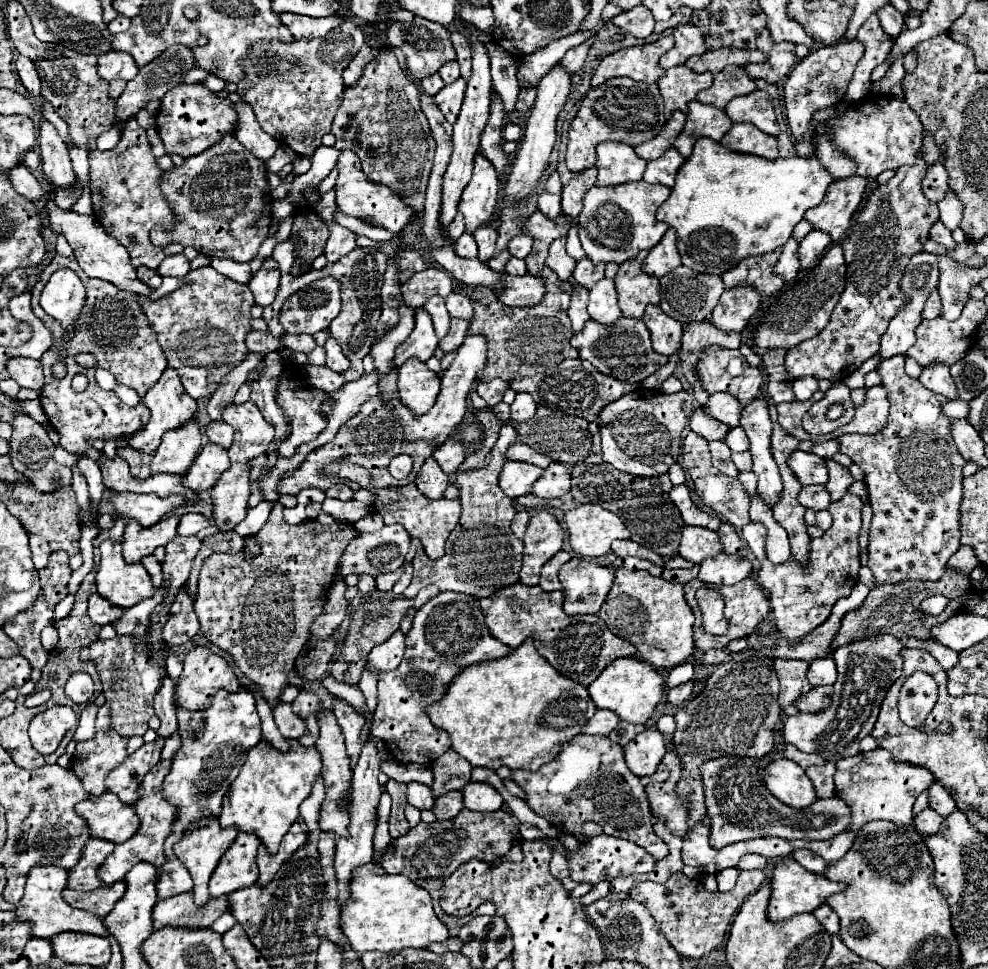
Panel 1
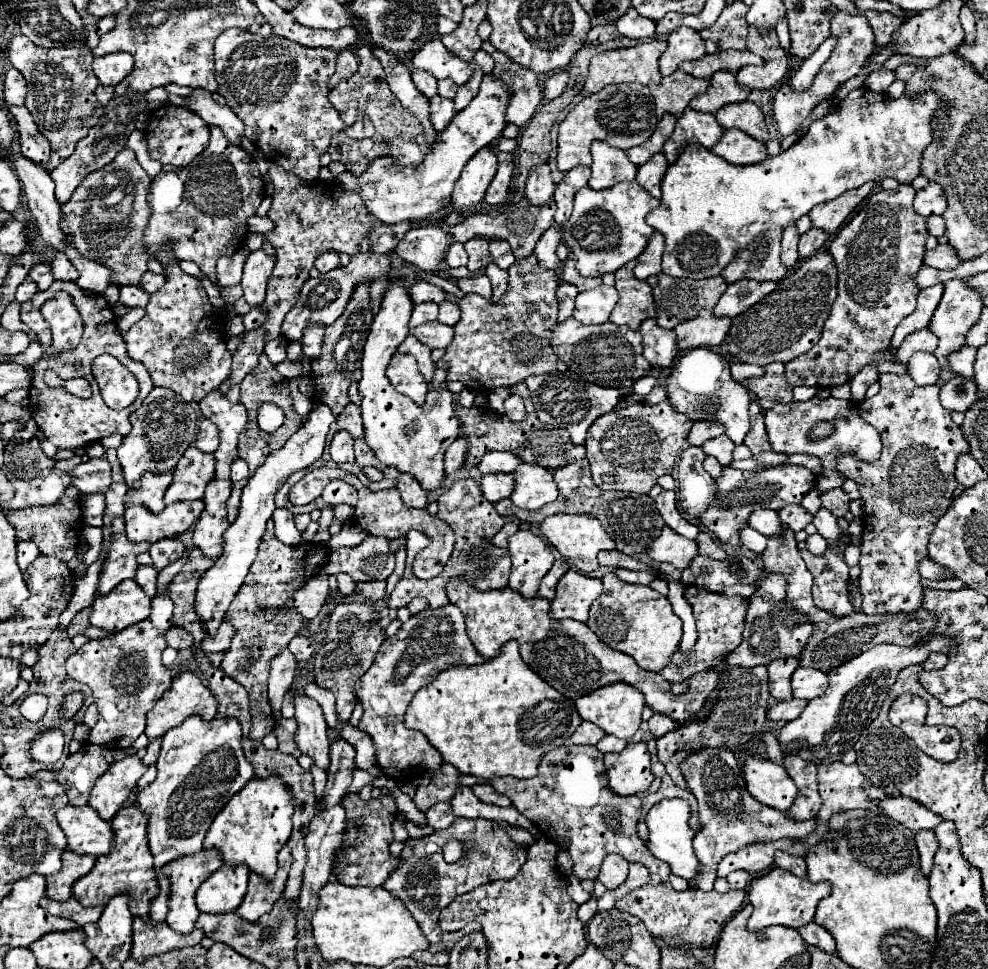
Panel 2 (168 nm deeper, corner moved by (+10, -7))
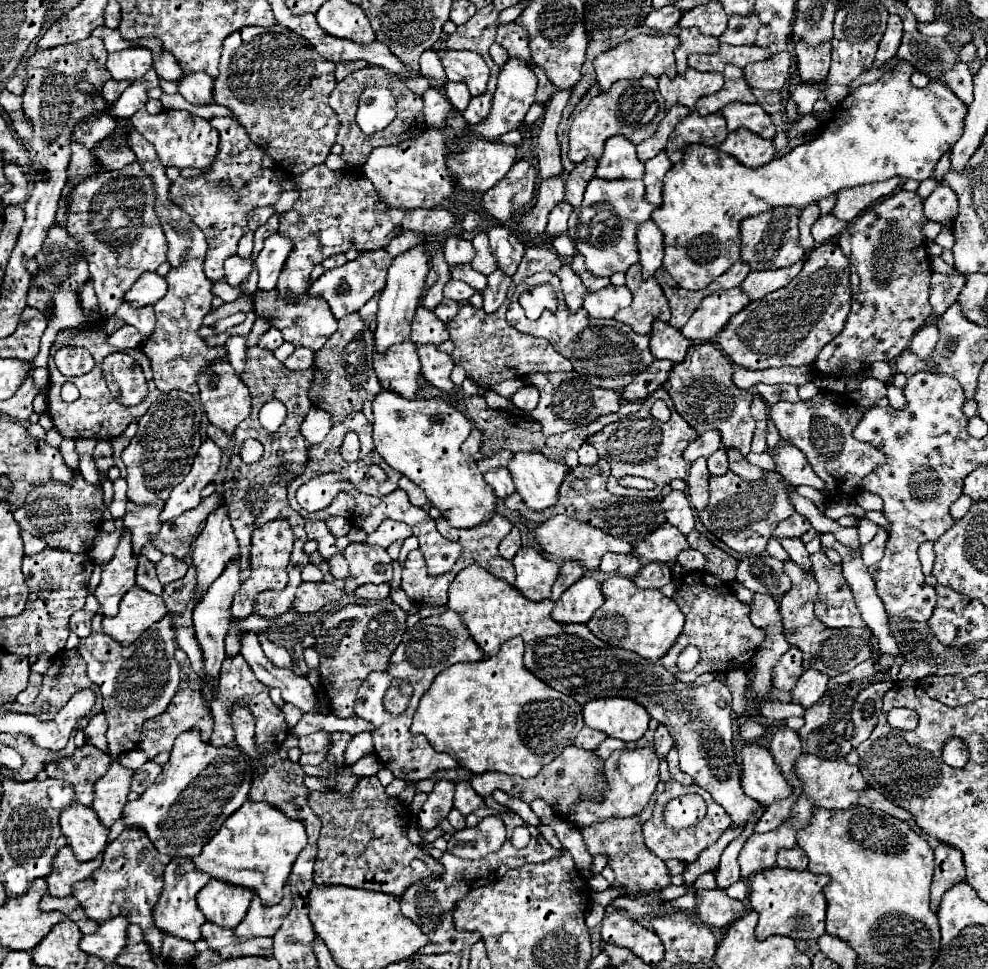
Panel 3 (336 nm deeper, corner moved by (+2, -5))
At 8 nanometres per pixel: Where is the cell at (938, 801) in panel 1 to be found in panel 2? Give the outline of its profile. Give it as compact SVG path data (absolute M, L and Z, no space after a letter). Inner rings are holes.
M890 797L876 801L876 805L882 809L886 817L890 817L896 823L902 823L910 831L934 829L942 821L938 815L932 815L932 811L928 811L926 807L920 807L920 803L916 803L914 799Z

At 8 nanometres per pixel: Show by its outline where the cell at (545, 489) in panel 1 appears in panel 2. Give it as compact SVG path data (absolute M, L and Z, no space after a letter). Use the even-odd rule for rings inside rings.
M520 463L512 473L512 477L514 477L514 491L510 499L520 509L536 511L558 497L558 487L554 483L552 471L540 465Z

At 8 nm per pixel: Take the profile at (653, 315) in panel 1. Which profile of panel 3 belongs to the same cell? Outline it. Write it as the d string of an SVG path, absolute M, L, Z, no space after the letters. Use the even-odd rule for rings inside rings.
M656 319L650 333L650 351L656 359L670 359L674 363L684 361L690 341L668 323Z

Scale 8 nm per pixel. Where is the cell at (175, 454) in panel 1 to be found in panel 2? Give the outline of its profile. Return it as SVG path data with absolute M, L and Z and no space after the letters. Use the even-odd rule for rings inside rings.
M172 473L166 475L144 475L140 489L126 493L126 507L144 505L152 513L160 513L164 509L164 491L172 483Z

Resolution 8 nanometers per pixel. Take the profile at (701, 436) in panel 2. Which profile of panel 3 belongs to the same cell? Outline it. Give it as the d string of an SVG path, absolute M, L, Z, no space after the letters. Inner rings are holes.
M716 429L706 431L704 435L698 435L696 441L692 441L686 451L684 451L684 459L686 461L694 461L696 457L708 457L714 451L718 451L720 445L720 433L716 433Z

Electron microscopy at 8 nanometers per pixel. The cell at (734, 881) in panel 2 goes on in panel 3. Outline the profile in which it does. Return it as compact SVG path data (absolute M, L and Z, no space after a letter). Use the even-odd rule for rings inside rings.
M740 879L740 881L732 883L726 891L728 891L728 895L730 895L730 897L740 899L740 901L744 901L744 899L748 897L748 885L746 885L746 881L744 881L744 879Z

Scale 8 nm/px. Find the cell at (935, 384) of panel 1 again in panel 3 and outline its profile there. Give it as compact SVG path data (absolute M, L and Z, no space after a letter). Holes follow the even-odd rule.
M930 323L930 325L924 325L924 327L914 335L914 339L912 339L912 343L910 343L910 351L916 353L916 355L926 363L926 367L928 367L930 371L936 371L936 363L932 361L932 349L934 349L936 341L938 341L938 329L936 329L934 323Z

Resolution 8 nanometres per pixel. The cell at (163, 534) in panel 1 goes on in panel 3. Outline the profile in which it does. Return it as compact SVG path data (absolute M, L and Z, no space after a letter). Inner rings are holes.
M124 531L114 557L102 567L102 581L94 591L102 605L102 615L114 617L118 613L120 599L136 585L136 565L138 557L132 553L132 535Z

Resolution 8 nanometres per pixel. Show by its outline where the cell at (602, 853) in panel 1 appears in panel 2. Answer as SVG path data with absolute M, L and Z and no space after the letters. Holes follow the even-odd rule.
M608 855L602 863L598 879L606 885L606 889L616 889L626 881L628 875L628 861L620 855Z

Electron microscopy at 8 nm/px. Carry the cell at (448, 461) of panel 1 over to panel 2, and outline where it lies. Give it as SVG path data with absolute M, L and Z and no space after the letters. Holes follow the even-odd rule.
M458 437L448 449L446 449L446 457L444 457L444 467L446 467L446 475L452 475L454 471L458 471L466 459L466 449L468 443L464 437Z

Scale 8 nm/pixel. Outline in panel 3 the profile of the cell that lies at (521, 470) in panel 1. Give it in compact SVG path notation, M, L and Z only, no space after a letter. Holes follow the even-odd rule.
M498 467L498 469L492 469L484 475L484 481L494 489L494 493L500 497L500 499L506 499L508 495L514 493L514 483L512 483L512 475L508 473L506 467Z

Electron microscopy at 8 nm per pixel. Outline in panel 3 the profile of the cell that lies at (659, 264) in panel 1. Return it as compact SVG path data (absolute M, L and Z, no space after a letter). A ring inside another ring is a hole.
M646 221L644 225L640 225L638 251L640 251L642 277L648 279L656 273L656 269L662 267L664 257L664 237L654 221Z

